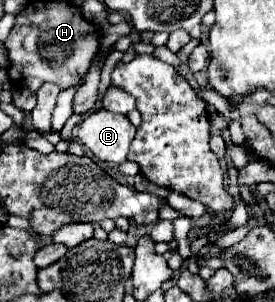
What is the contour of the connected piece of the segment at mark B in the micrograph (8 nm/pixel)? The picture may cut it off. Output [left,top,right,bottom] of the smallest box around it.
[78,108,136,164]

